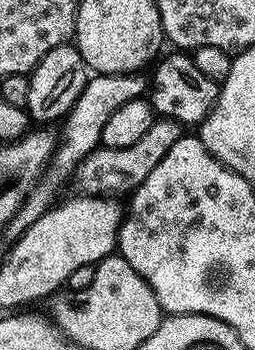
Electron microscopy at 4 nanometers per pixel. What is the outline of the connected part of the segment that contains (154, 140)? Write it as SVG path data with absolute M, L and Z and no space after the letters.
M157 118L150 125L150 129L146 129L146 133L142 133L140 140L134 141L134 145L97 147L76 166L74 180L76 179L77 188L75 190L81 195L121 197L120 195L125 194L124 196L127 196L135 191L138 185L142 185L142 181L146 181L146 177L150 177L154 165L158 165L158 161L162 161L162 157L166 157L166 153L170 151L170 145L174 145L174 141L178 141L181 134L181 124L174 122L173 119Z

